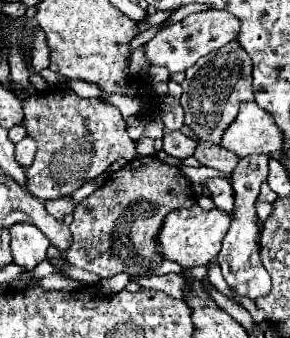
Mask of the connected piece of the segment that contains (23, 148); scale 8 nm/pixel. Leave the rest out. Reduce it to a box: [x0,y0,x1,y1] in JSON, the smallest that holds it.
[16,136,36,168]

